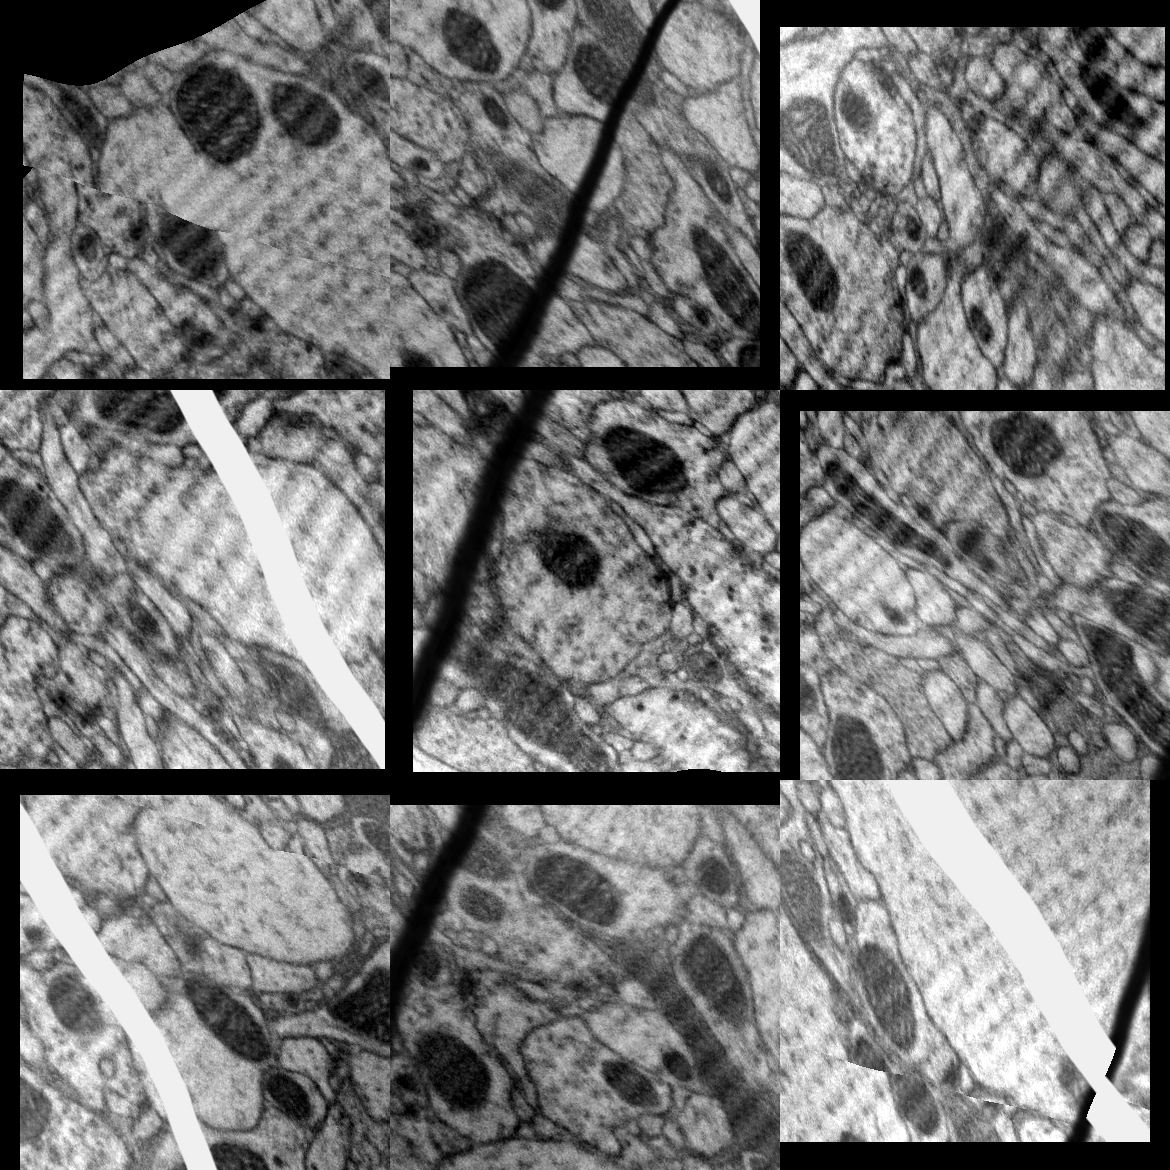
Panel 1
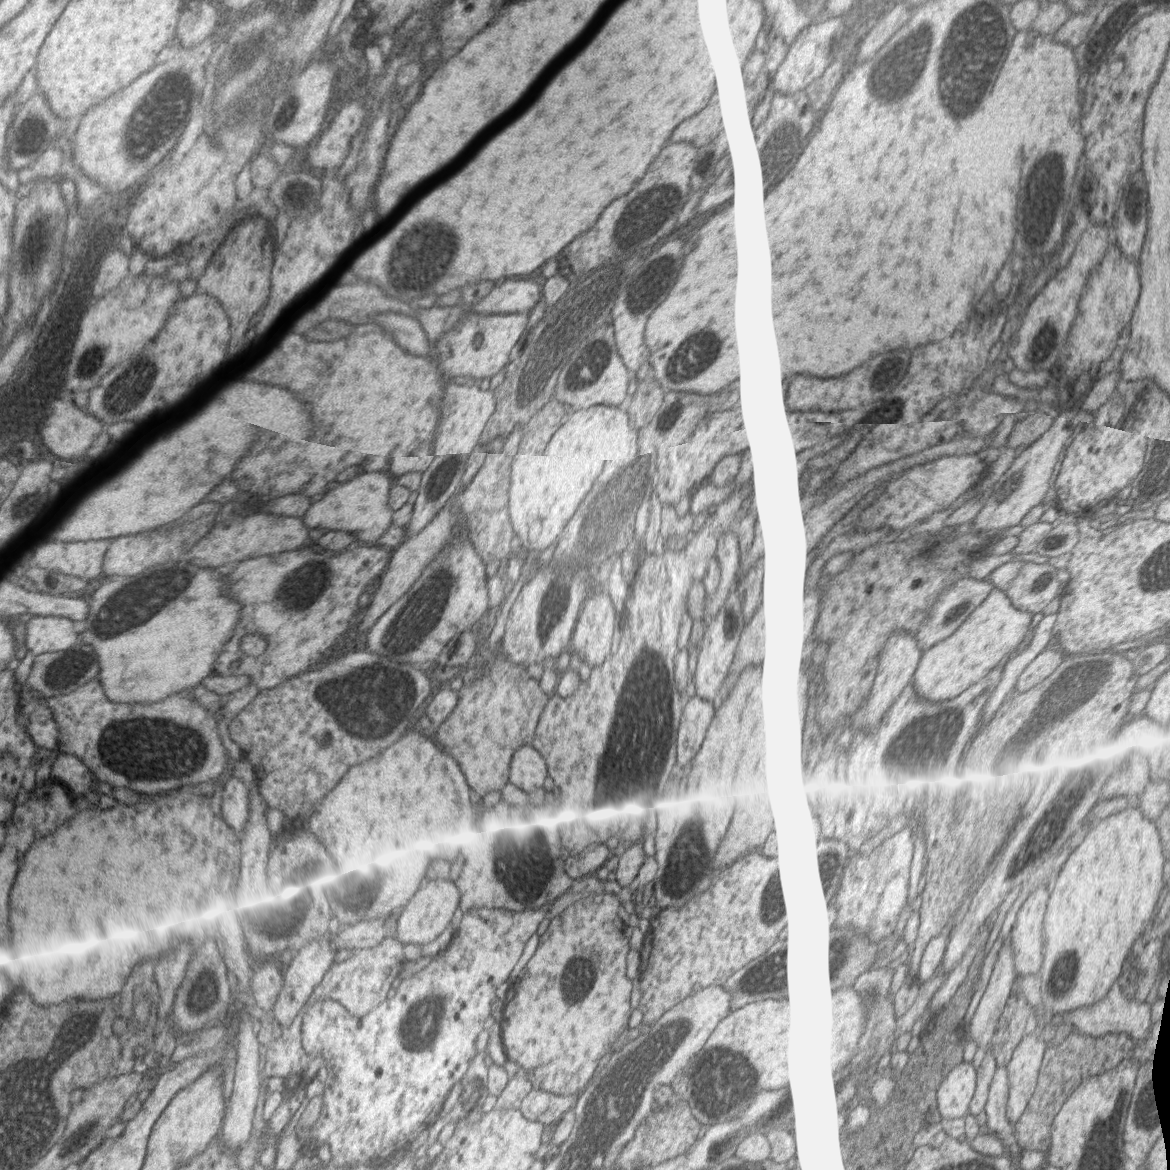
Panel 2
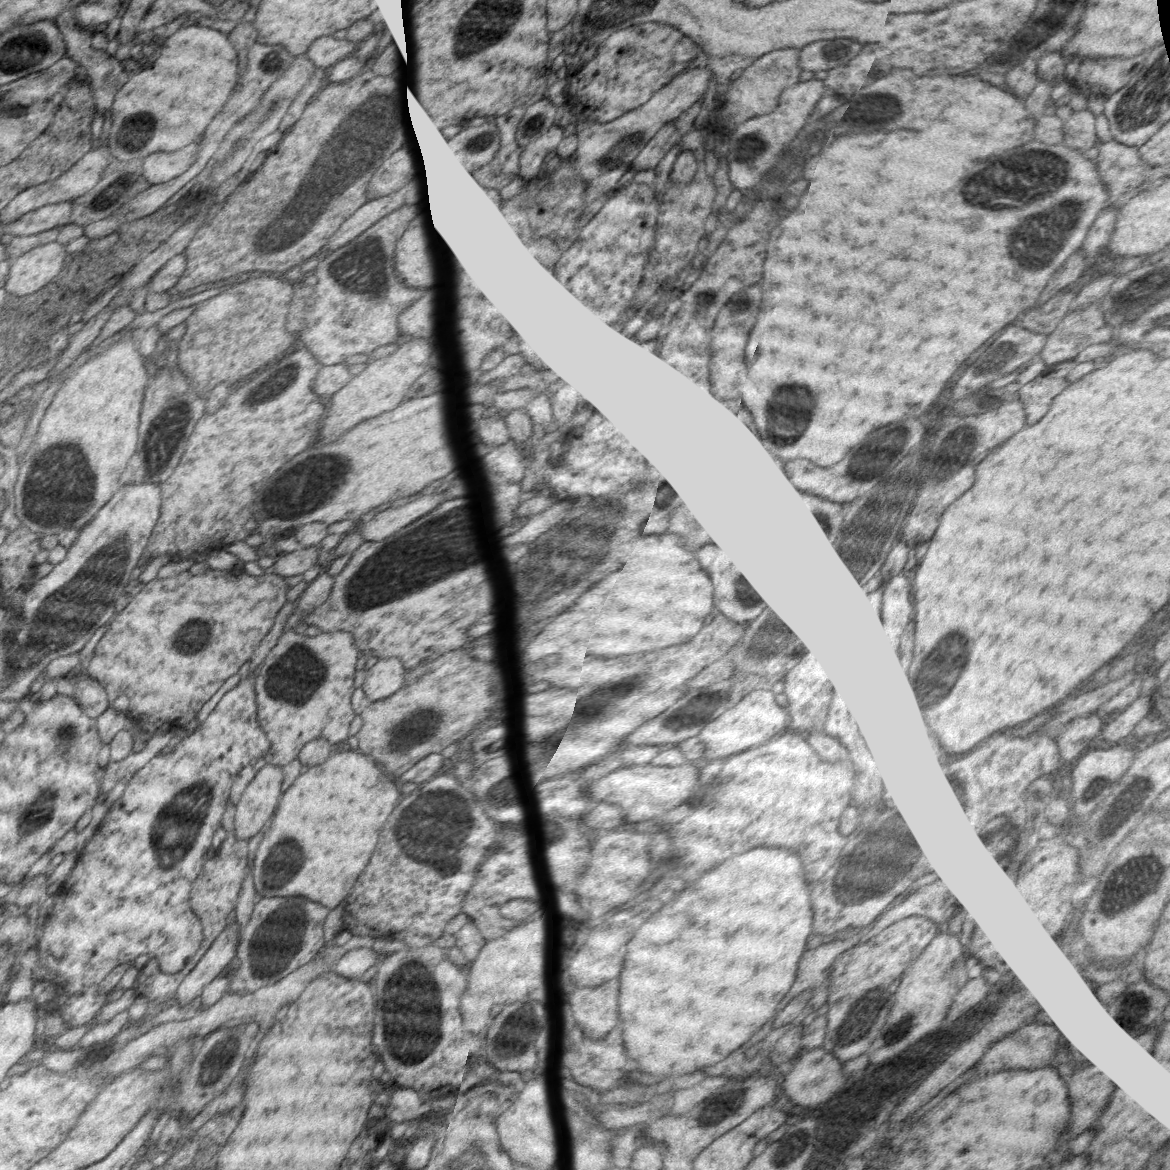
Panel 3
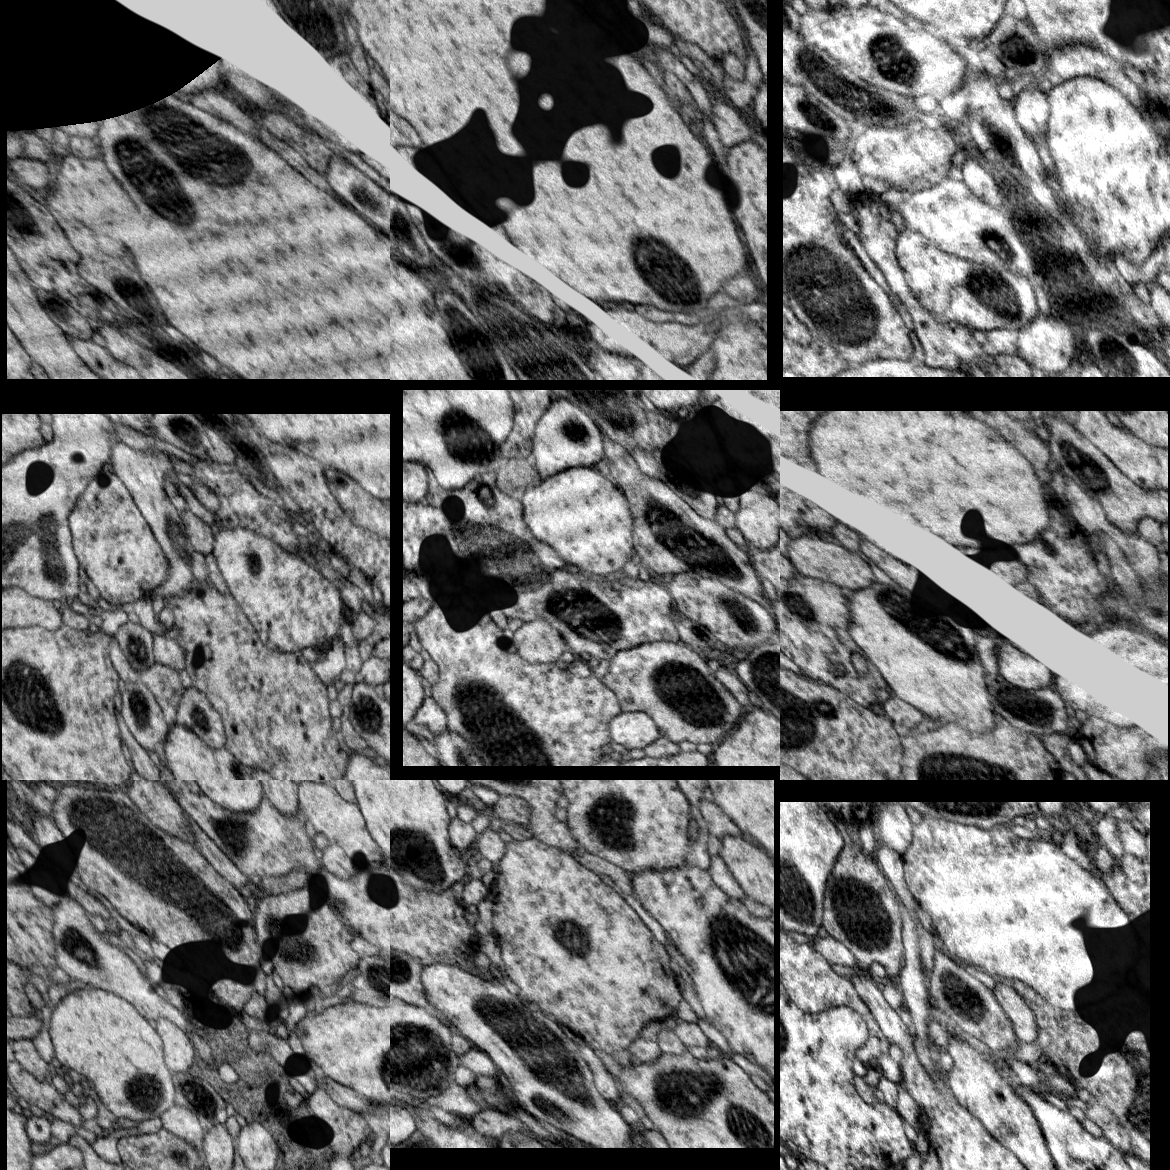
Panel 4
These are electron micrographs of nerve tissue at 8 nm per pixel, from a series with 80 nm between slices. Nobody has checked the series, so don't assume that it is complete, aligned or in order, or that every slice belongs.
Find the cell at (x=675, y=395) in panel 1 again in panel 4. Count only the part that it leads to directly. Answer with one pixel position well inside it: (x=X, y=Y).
(x=633, y=729)

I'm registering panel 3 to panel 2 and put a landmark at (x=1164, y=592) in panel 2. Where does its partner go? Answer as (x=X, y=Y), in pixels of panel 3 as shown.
(x=453, y=28)

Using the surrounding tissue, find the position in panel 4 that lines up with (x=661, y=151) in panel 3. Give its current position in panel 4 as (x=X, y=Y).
(x=199, y=522)

